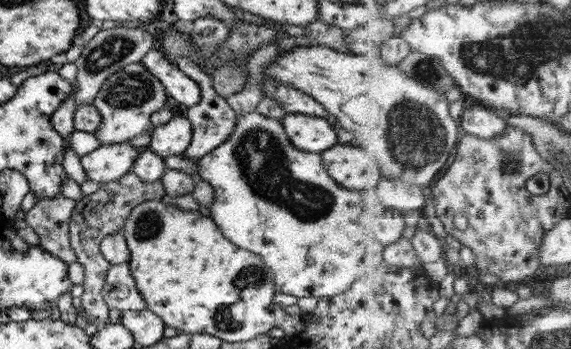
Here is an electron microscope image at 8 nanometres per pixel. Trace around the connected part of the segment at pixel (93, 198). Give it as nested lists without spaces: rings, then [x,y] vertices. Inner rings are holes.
[[[129,171],[115,181],[100,185],[95,192],[85,195],[77,201],[71,210],[68,221],[68,230],[71,249],[75,252],[76,261],[81,264],[82,269],[82,294],[80,296],[81,311],[85,312],[95,321],[108,323],[108,307],[101,297],[100,289],[103,285],[106,271],[110,266],[103,259],[99,249],[101,239],[110,233],[121,231],[125,220],[129,217],[130,211],[138,203],[151,200],[163,200],[165,198],[164,187],[159,179],[150,182],[141,181],[137,175]]]

